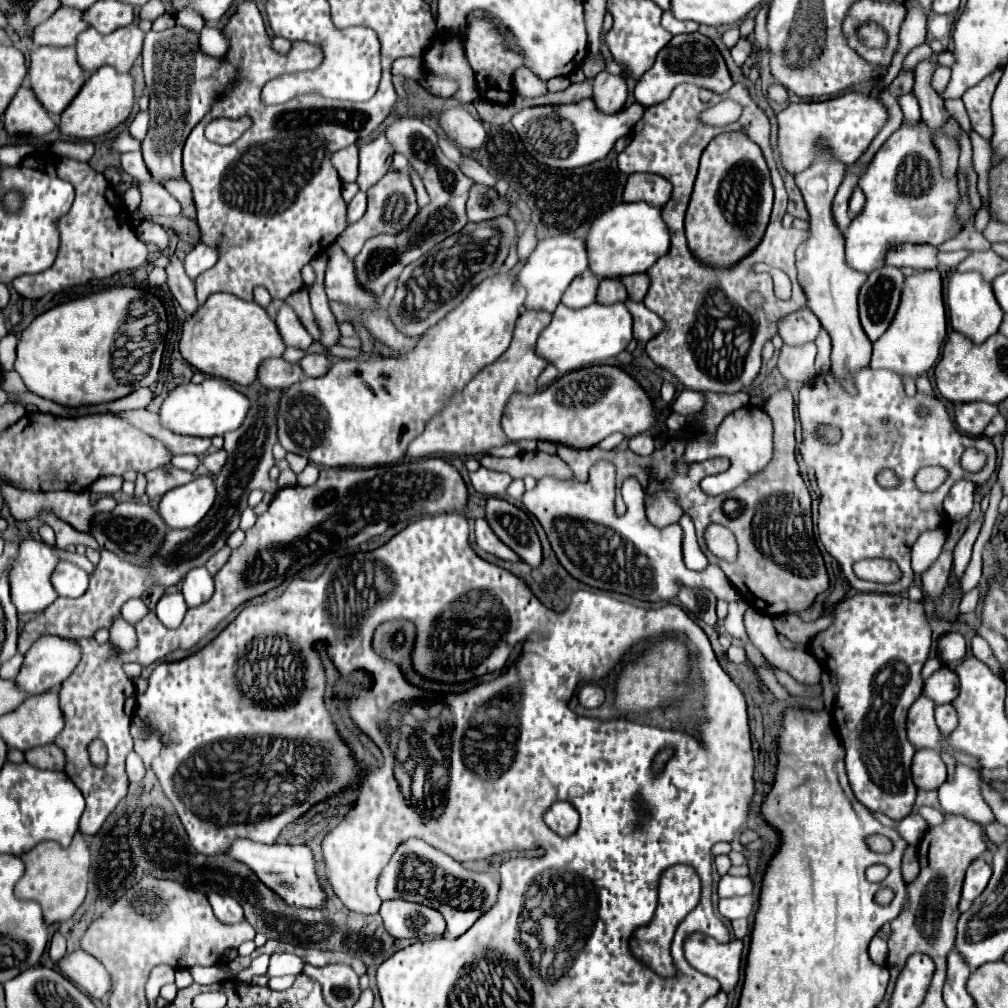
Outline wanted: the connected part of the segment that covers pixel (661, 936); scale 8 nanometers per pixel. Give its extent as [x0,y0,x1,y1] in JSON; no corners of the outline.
[630,865,700,979]

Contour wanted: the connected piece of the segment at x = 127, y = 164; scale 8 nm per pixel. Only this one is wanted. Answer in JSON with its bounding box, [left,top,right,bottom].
[120,151,154,181]

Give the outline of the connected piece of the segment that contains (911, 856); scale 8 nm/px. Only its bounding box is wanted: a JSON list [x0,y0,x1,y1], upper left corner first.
[902,845,920,883]

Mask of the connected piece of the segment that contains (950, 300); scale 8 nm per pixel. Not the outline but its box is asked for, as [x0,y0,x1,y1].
[946,271,1004,343]

